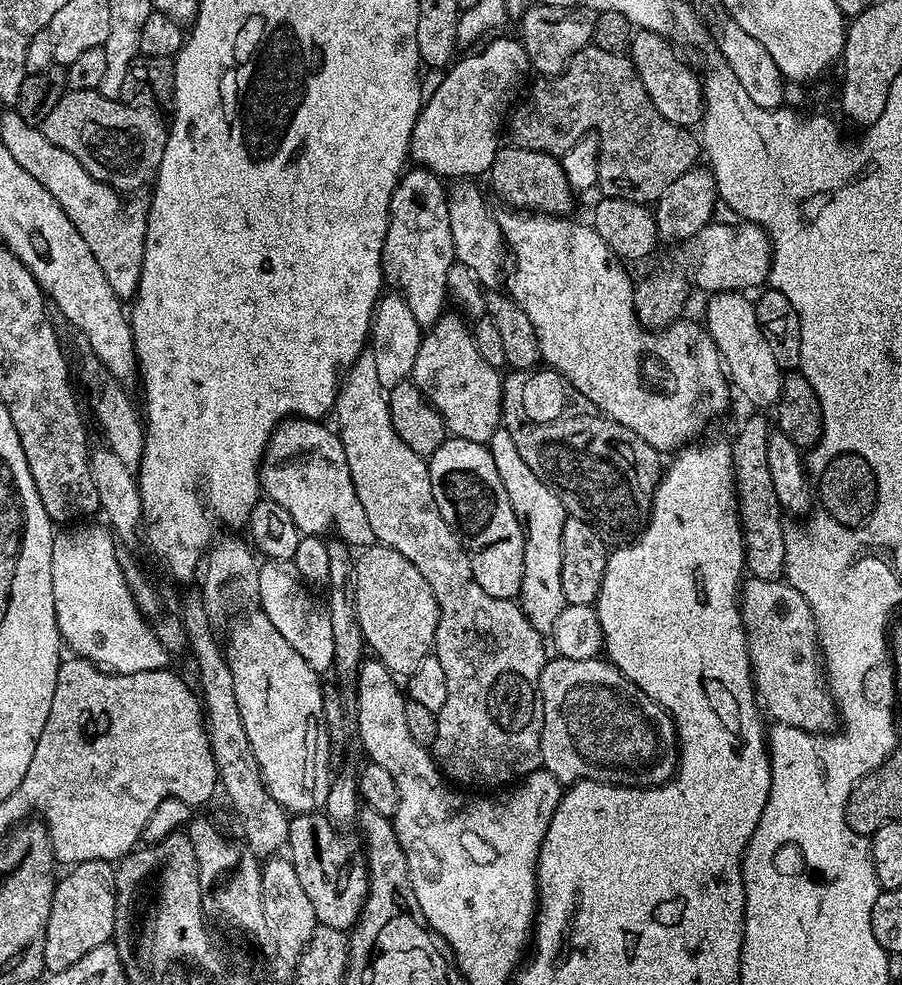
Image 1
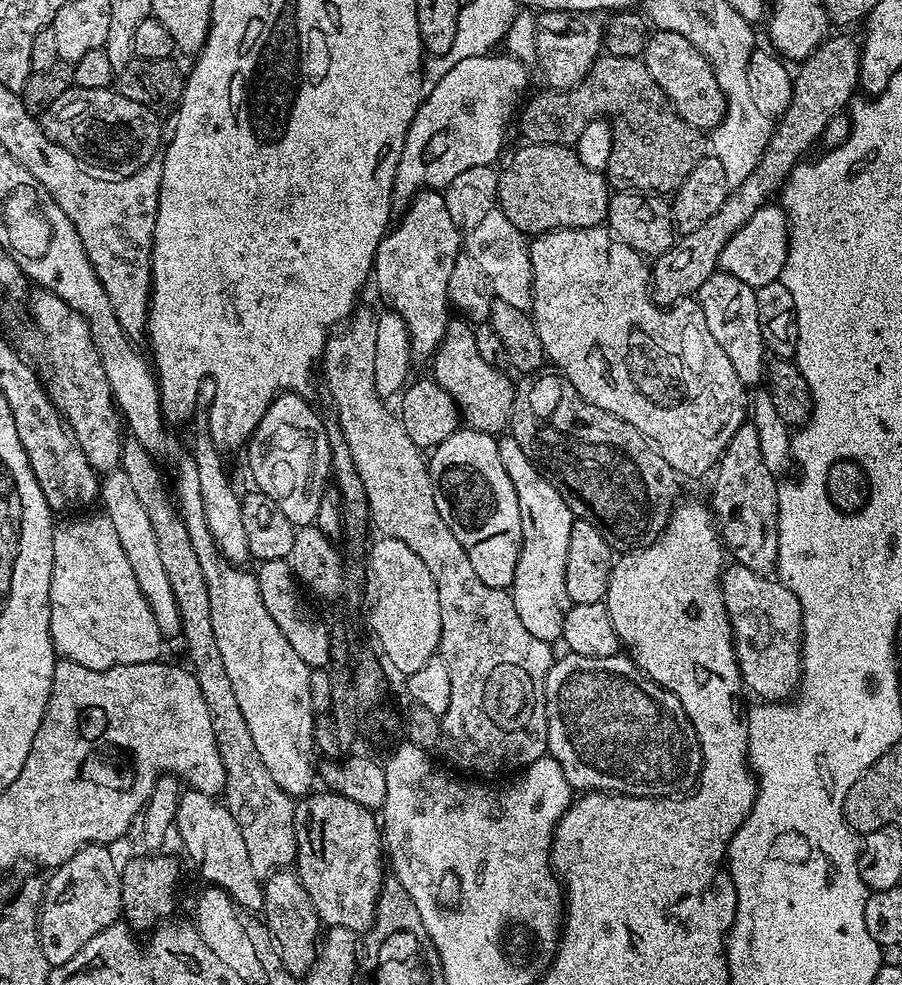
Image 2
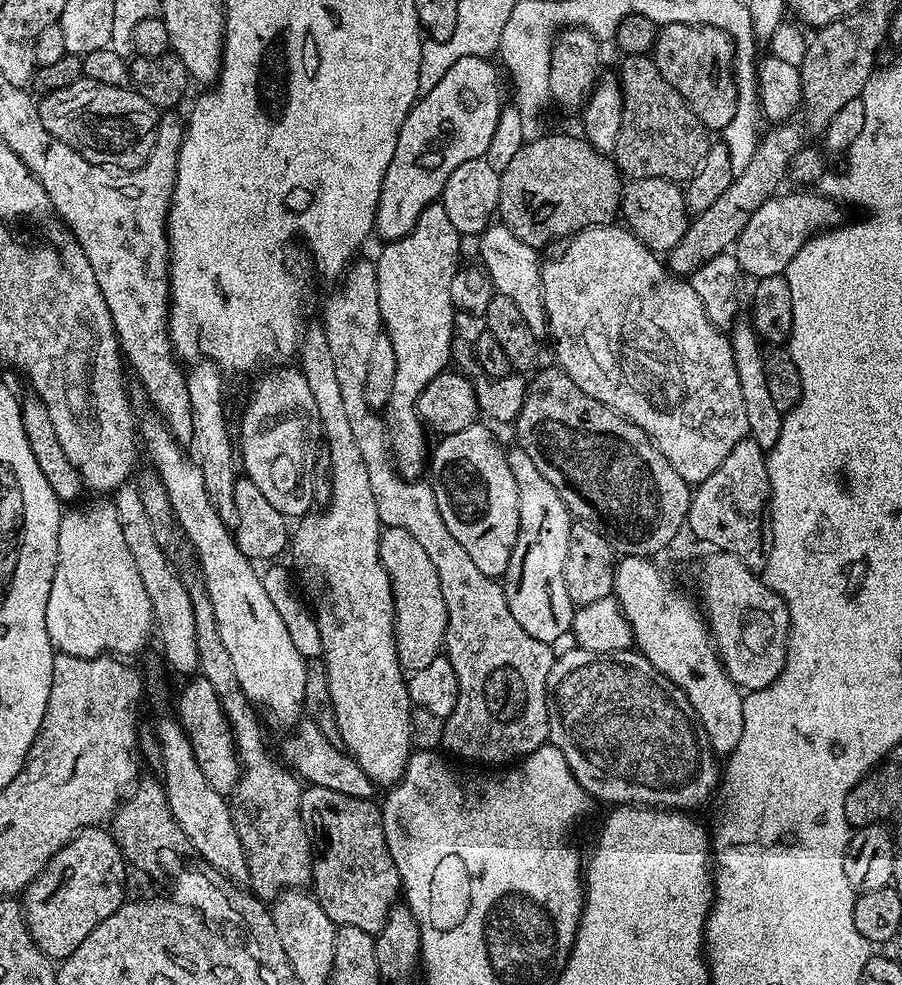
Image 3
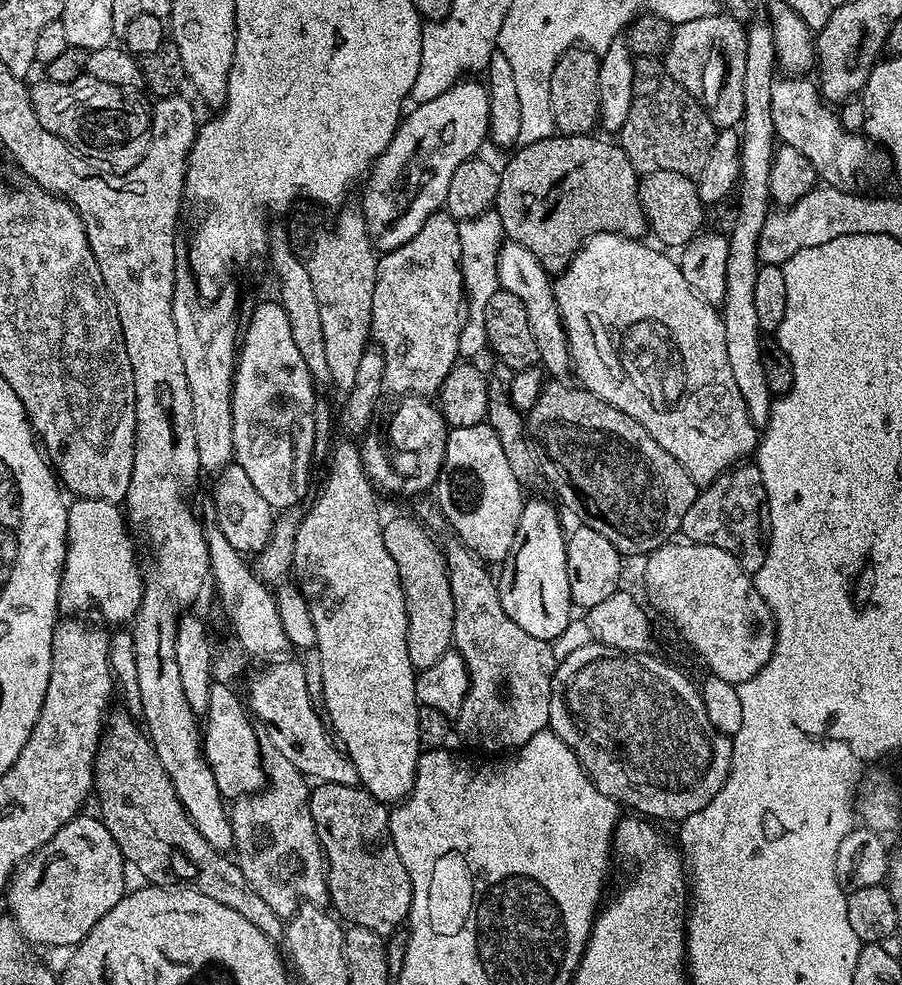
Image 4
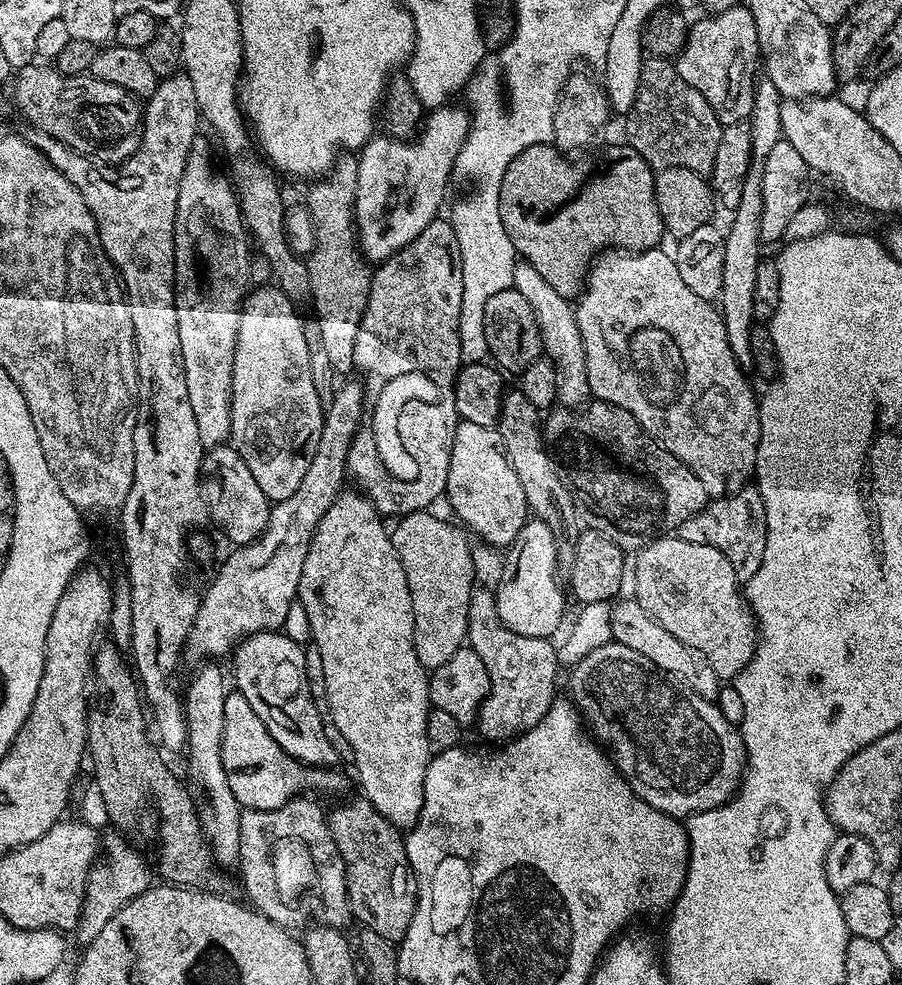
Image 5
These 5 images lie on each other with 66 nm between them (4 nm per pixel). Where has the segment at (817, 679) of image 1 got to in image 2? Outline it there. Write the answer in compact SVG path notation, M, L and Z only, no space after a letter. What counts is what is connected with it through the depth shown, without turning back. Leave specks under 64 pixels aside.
M735 562L723 569L720 589L732 623L732 644L736 647L736 661L740 667L743 687L749 693L752 691L754 695L760 696L756 698L764 702L787 701L800 683L800 647L804 641L804 631L799 598L786 590L786 586L779 580L754 574L754 570L746 570L746 566Z

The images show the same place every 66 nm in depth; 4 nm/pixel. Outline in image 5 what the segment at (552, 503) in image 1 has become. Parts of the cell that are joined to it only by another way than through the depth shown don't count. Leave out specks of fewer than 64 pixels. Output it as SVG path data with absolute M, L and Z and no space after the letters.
M537 518L529 519L528 523L522 526L522 530L518 530L518 538L514 538L514 542L508 545L506 555L508 557L504 560L500 581L497 582L496 588L494 587L498 618L510 630L514 630L514 634L522 634L530 638L555 637L555 632L559 630L560 623L564 620L564 596L566 600L561 577L560 580L556 577L558 563L555 534L551 532L551 528L546 522Z

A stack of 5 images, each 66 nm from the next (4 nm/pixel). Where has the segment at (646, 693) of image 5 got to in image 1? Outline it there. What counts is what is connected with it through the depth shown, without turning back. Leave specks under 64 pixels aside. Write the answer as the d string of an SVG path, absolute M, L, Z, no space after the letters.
M564 656L549 659L540 675L540 701L544 707L540 763L543 771L549 772L560 785L593 780L599 784L621 784L624 788L654 788L676 775L678 737L672 716L607 659L572 661Z

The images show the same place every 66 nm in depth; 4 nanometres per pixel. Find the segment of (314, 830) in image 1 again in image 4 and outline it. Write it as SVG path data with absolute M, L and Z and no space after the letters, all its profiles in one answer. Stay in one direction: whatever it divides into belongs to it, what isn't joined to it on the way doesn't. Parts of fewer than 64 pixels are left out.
M321 783L311 789L308 805L320 844L324 848L328 865L328 900L333 904L331 907L335 915L349 925L374 930L385 938L391 937L395 933L392 931L408 919L412 887L410 874L406 874L406 866L402 866L402 858L398 858L398 850L394 850L394 838L388 825L389 805L385 801L375 800L362 786Z

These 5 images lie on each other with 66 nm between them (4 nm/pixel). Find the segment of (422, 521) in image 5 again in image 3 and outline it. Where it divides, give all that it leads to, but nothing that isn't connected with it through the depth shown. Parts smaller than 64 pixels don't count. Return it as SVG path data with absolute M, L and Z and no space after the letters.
M384 528L380 533L380 557L382 566L392 583L392 597L396 611L396 653L398 662L404 667L405 673L411 674L430 666L434 658L441 655L446 634L446 602L442 598L442 590L438 582L438 570L434 562L430 562L426 550L418 546L418 542L401 528Z

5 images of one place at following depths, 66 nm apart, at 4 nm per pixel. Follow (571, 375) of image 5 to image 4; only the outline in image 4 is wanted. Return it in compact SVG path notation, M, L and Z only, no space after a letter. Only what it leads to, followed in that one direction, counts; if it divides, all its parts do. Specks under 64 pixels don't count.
M508 242L500 249L498 276L501 289L514 294L514 298L518 298L522 306L526 306L526 318L530 318L530 330L534 334L534 342L538 342L538 354L543 371L552 378L567 377L572 372L572 355L568 349L564 319L560 317L552 293L553 281L544 269L544 261L539 260L530 250L526 250L526 246Z

